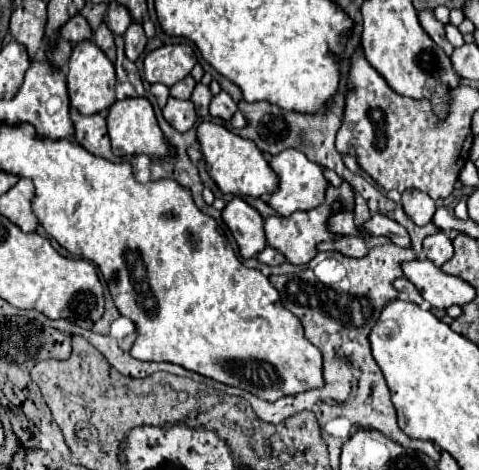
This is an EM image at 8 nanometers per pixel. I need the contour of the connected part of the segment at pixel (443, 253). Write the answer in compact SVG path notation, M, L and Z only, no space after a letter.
M436 232L424 240L424 256L436 266L442 266L454 254L452 242L444 232Z

